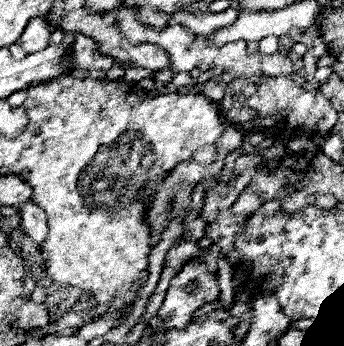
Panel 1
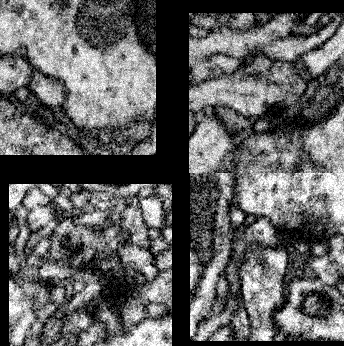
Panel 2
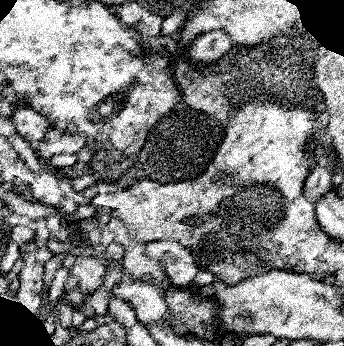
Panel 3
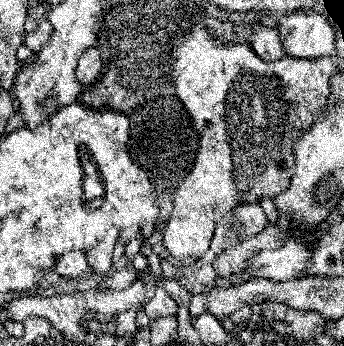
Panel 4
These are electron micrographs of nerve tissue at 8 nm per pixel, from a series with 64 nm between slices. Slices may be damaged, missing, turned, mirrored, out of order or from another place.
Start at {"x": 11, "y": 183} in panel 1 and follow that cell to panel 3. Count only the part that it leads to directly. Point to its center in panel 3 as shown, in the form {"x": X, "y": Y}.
{"x": 340, "y": 213}

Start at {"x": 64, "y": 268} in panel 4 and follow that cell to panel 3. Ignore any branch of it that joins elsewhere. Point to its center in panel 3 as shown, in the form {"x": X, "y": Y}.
{"x": 31, "y": 126}

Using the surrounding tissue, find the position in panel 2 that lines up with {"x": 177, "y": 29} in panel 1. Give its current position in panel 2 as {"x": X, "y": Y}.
{"x": 297, "y": 56}

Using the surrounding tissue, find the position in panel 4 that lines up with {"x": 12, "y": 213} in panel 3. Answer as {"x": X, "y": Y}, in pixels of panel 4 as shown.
{"x": 119, "y": 342}

